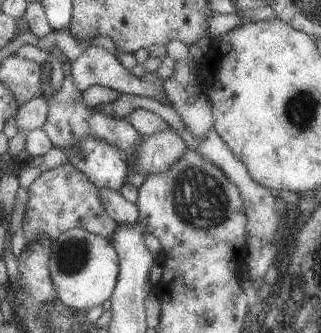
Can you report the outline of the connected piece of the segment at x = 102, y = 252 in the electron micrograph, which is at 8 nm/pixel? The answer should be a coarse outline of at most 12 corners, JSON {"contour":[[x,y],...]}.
{"contour":[[80,227],[53,241],[58,298],[84,311],[117,287],[113,240]]}

